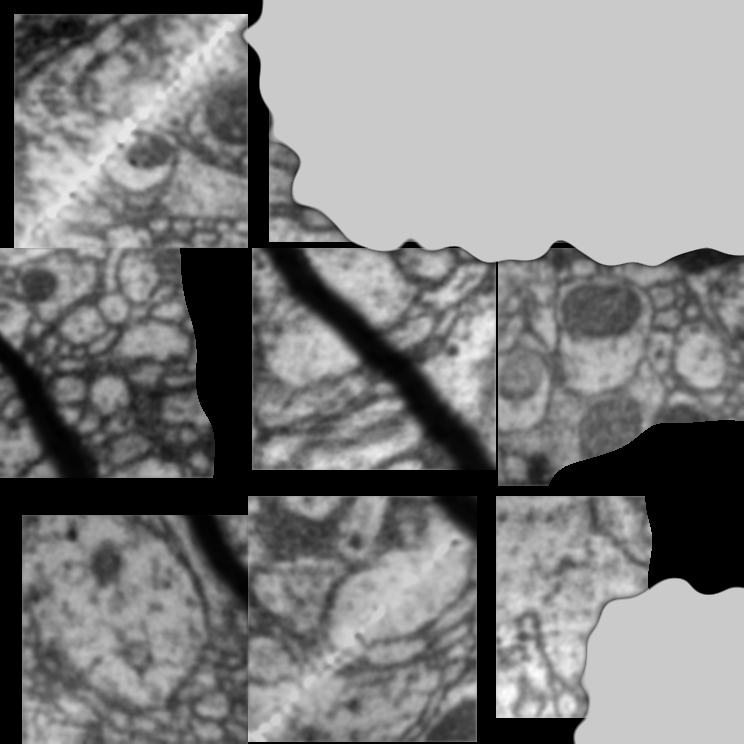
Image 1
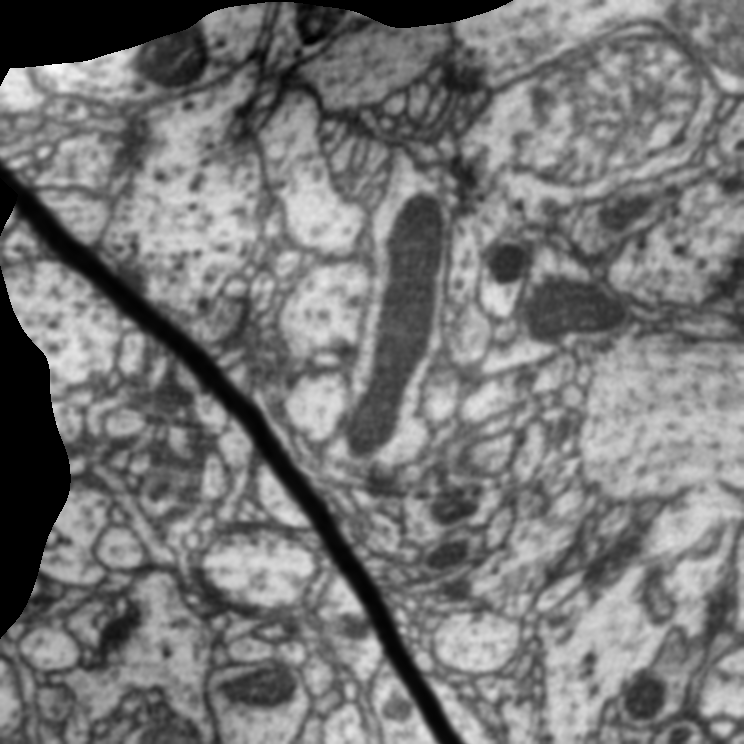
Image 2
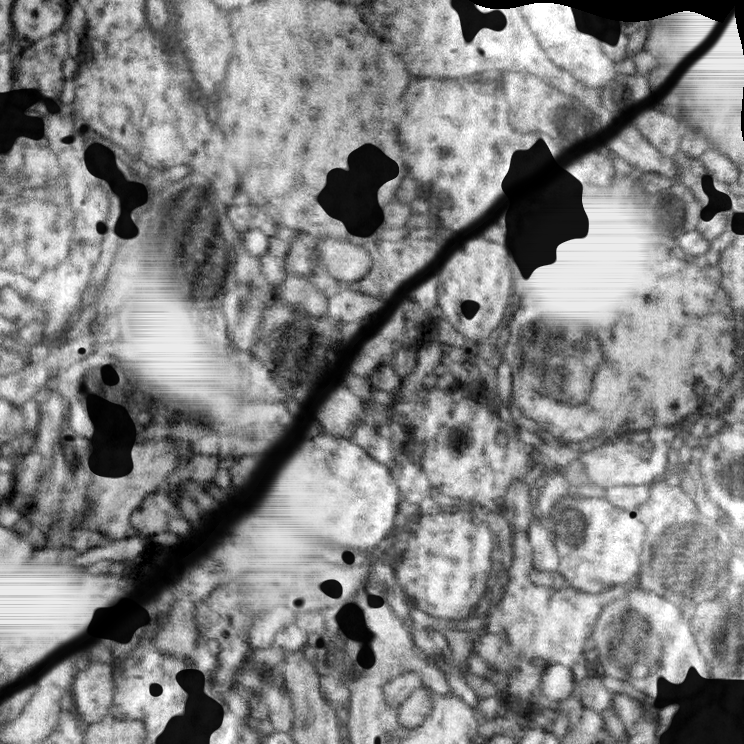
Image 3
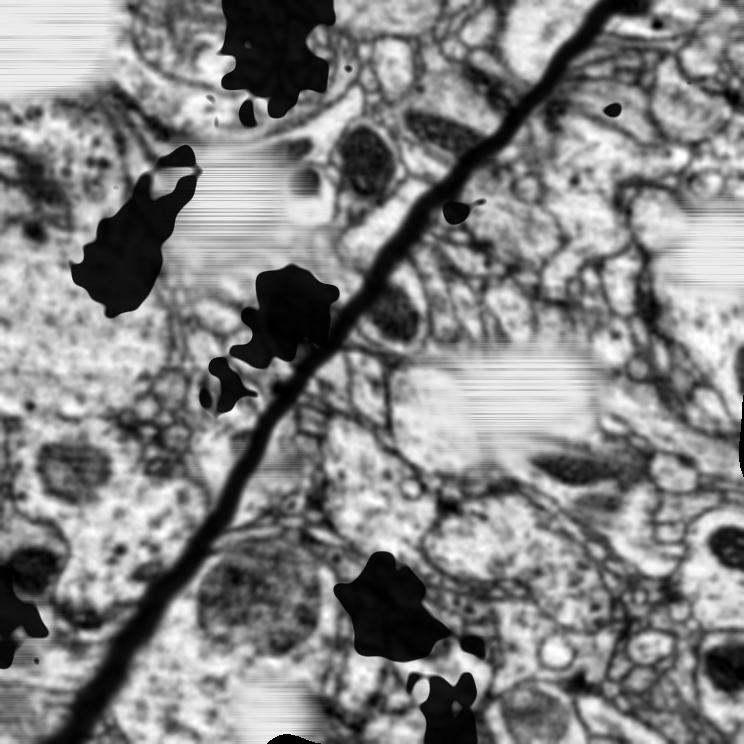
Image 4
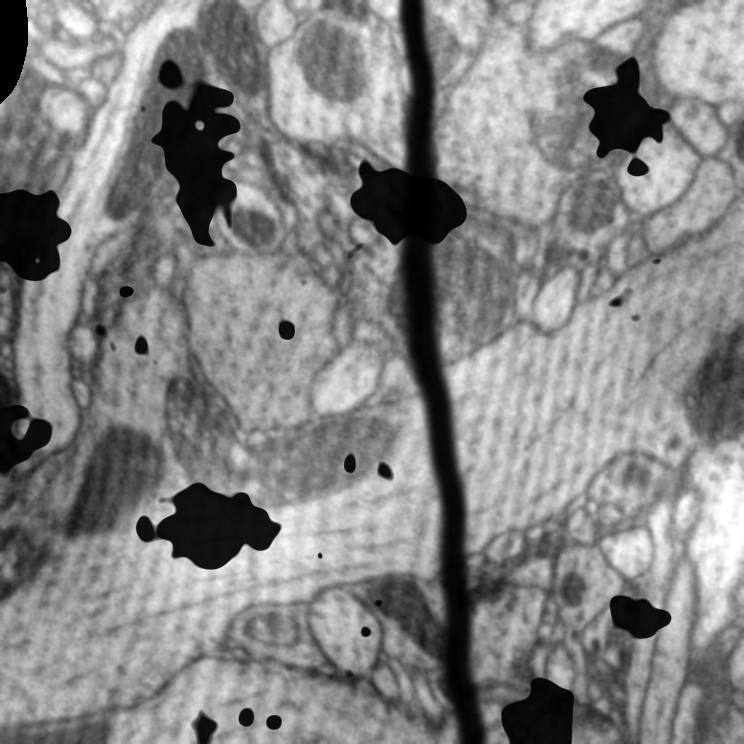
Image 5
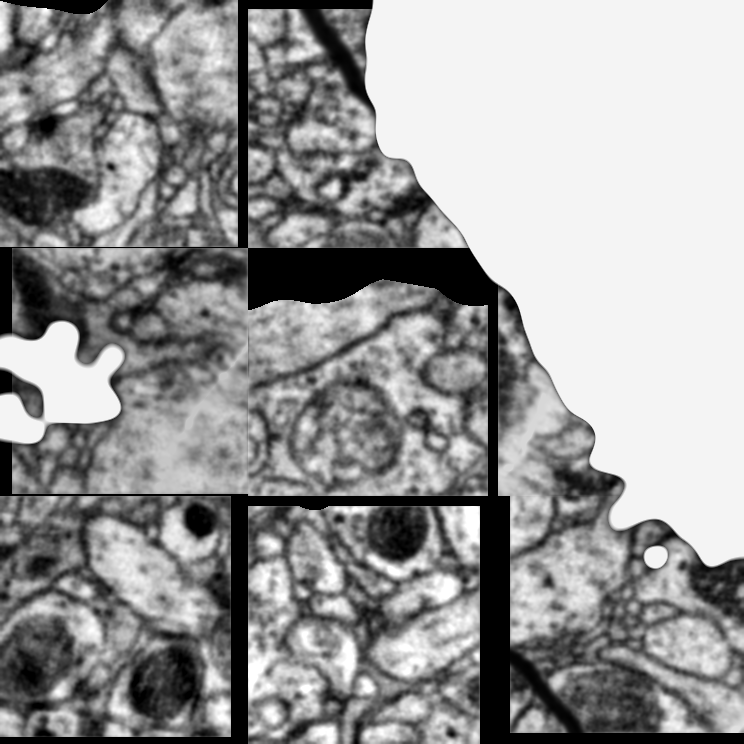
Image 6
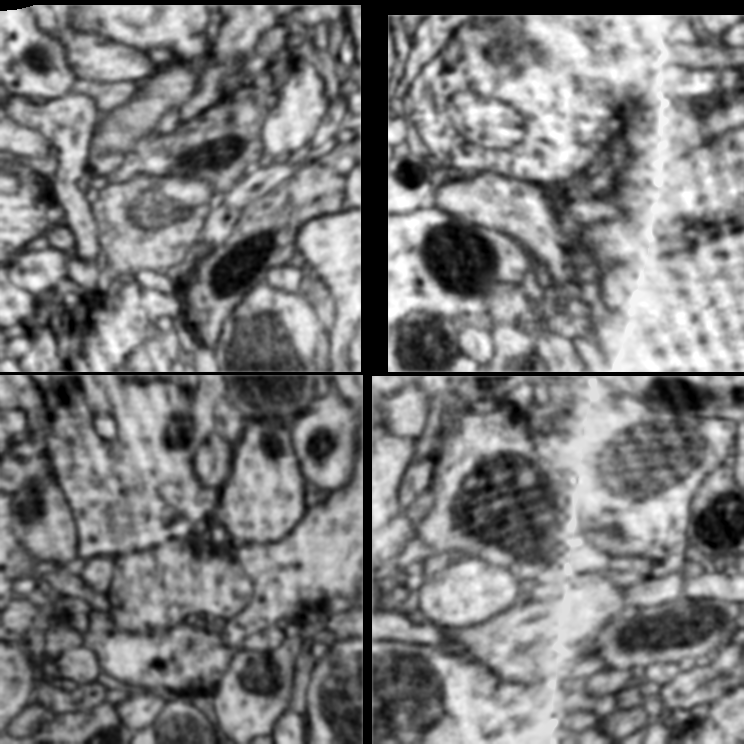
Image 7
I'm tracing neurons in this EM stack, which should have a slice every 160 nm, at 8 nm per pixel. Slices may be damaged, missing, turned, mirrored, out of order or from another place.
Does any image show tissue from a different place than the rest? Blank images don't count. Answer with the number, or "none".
5

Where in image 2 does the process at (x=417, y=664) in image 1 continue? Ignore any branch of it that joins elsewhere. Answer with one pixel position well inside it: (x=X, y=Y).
(x=255, y=569)

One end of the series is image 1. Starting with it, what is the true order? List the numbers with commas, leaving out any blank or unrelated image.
1, 2, 3, 4, 6, 7

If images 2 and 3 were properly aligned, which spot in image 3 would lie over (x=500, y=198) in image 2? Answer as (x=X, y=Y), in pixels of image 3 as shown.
(x=94, y=305)

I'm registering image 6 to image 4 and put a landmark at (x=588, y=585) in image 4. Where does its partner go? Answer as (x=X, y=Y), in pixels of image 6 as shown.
(x=325, y=105)

